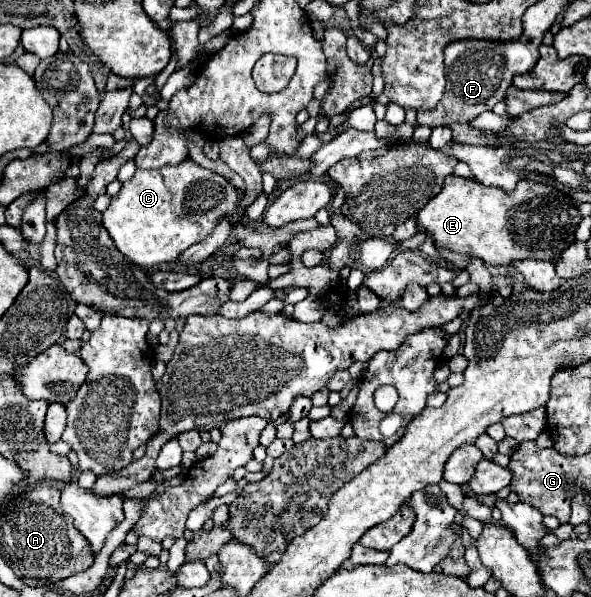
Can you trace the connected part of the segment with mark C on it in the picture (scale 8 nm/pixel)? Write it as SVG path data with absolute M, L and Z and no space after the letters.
M186 158L186 162L174 166L172 174L136 170L134 178L122 184L122 190L102 212L102 224L130 262L152 268L174 262L182 250L208 238L220 218L236 212L238 202L240 194L232 184L214 184L212 170Z

